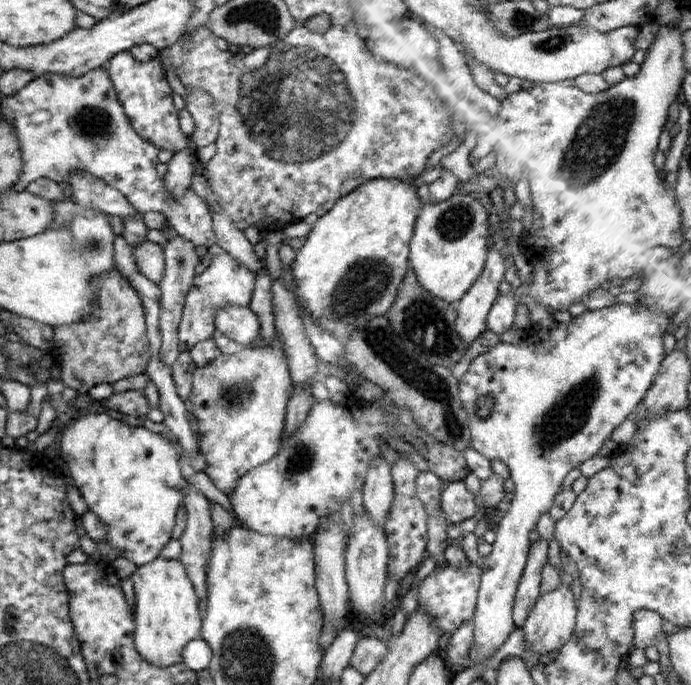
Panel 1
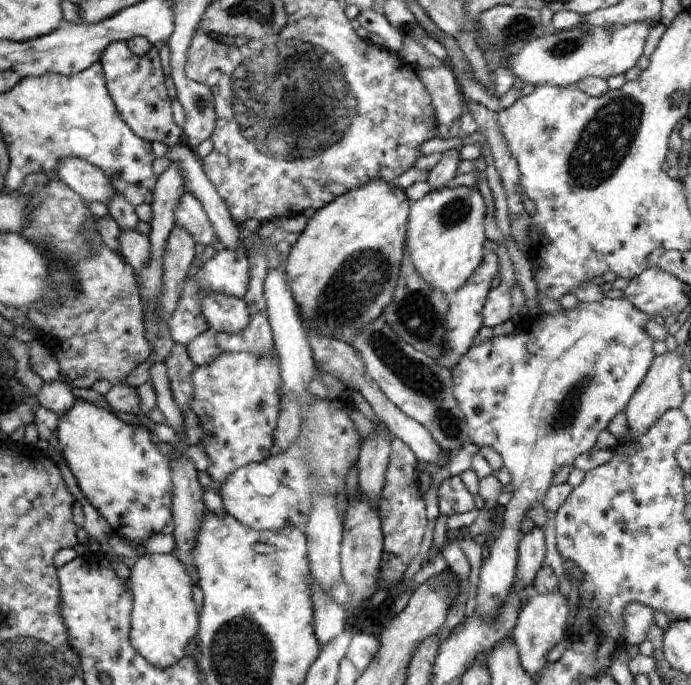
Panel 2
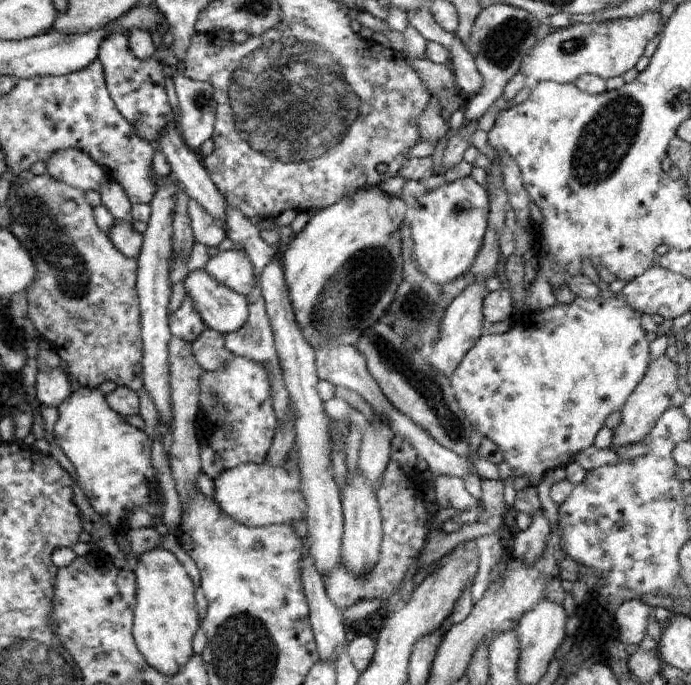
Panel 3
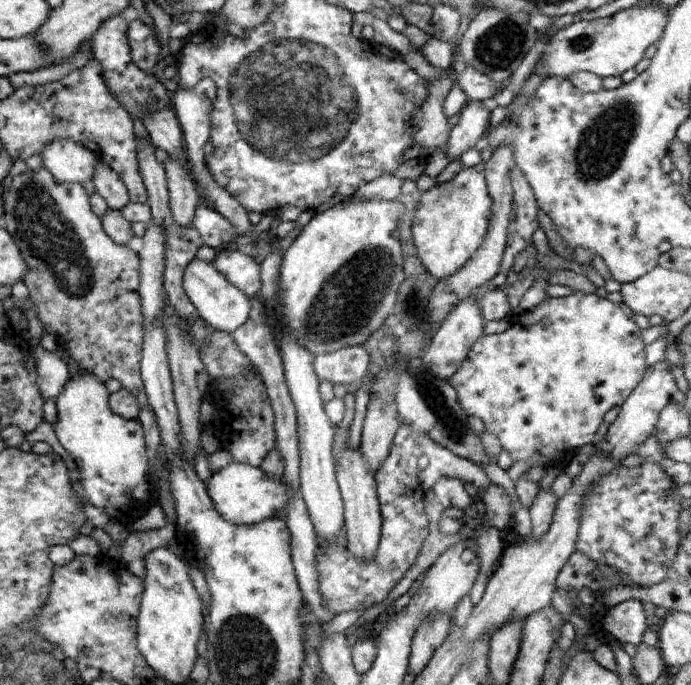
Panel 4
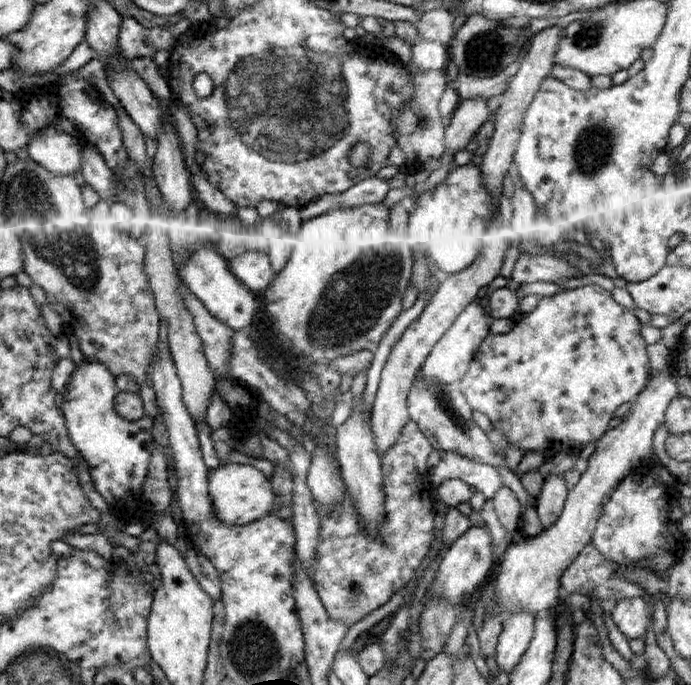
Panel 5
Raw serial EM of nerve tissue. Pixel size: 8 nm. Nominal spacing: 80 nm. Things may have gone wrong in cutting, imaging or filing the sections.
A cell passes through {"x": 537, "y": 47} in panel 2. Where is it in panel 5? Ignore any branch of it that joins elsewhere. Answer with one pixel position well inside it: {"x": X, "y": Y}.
{"x": 607, "y": 42}

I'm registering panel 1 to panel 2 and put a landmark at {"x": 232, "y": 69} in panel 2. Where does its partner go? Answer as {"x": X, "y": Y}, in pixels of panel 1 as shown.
{"x": 237, "y": 73}

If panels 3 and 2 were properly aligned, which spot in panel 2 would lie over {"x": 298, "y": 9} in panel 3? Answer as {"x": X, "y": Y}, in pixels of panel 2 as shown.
{"x": 298, "y": 9}

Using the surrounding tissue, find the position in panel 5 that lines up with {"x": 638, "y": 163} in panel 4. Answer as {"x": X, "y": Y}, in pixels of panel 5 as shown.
{"x": 631, "y": 164}

